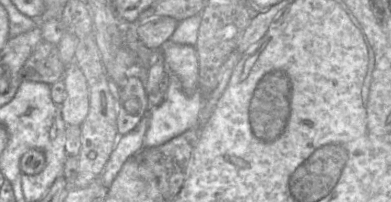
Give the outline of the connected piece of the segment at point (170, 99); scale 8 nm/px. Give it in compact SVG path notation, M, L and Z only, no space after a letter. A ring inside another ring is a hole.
M236 51L230 54L219 70L218 84L209 96L204 96L199 91L191 96L186 95L179 78L175 74L169 73L169 85L164 101L154 110L150 110L149 124L144 137L144 147L160 146L189 129L200 129L201 131L225 91L233 73L233 66L237 65L241 55Z

